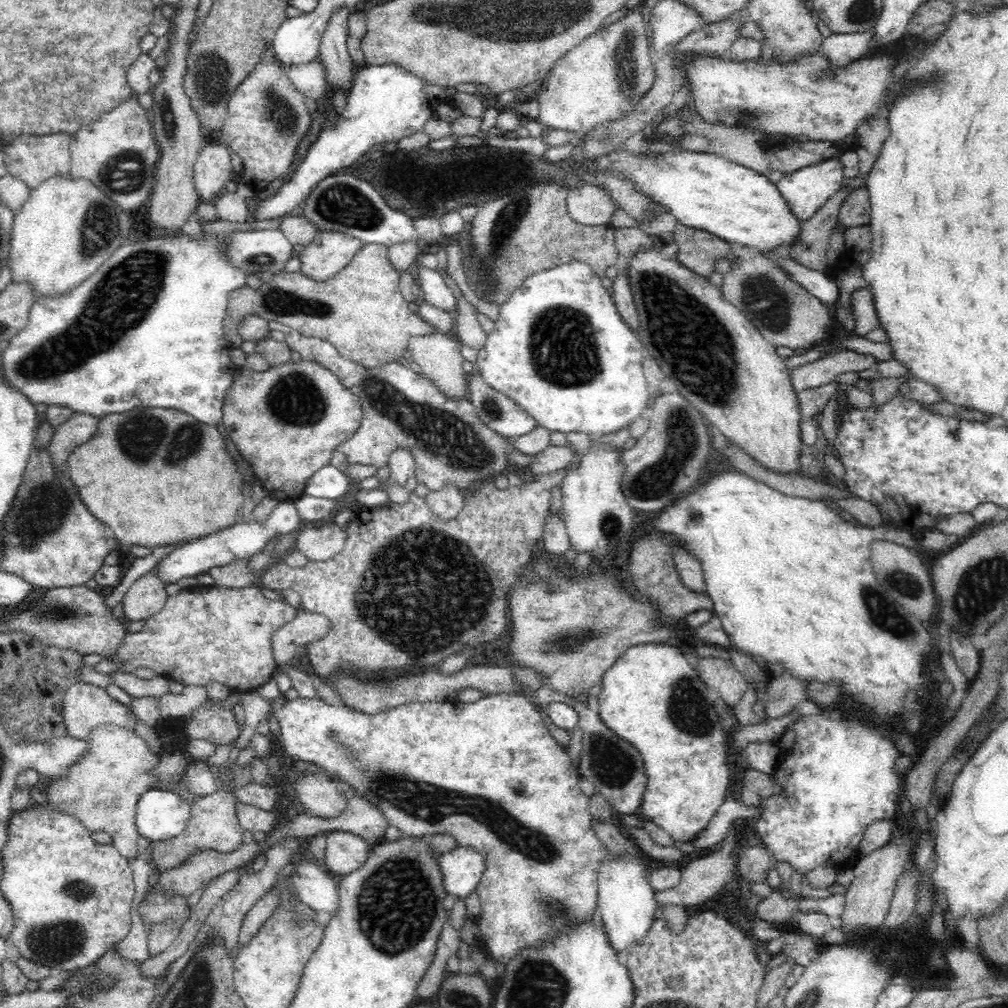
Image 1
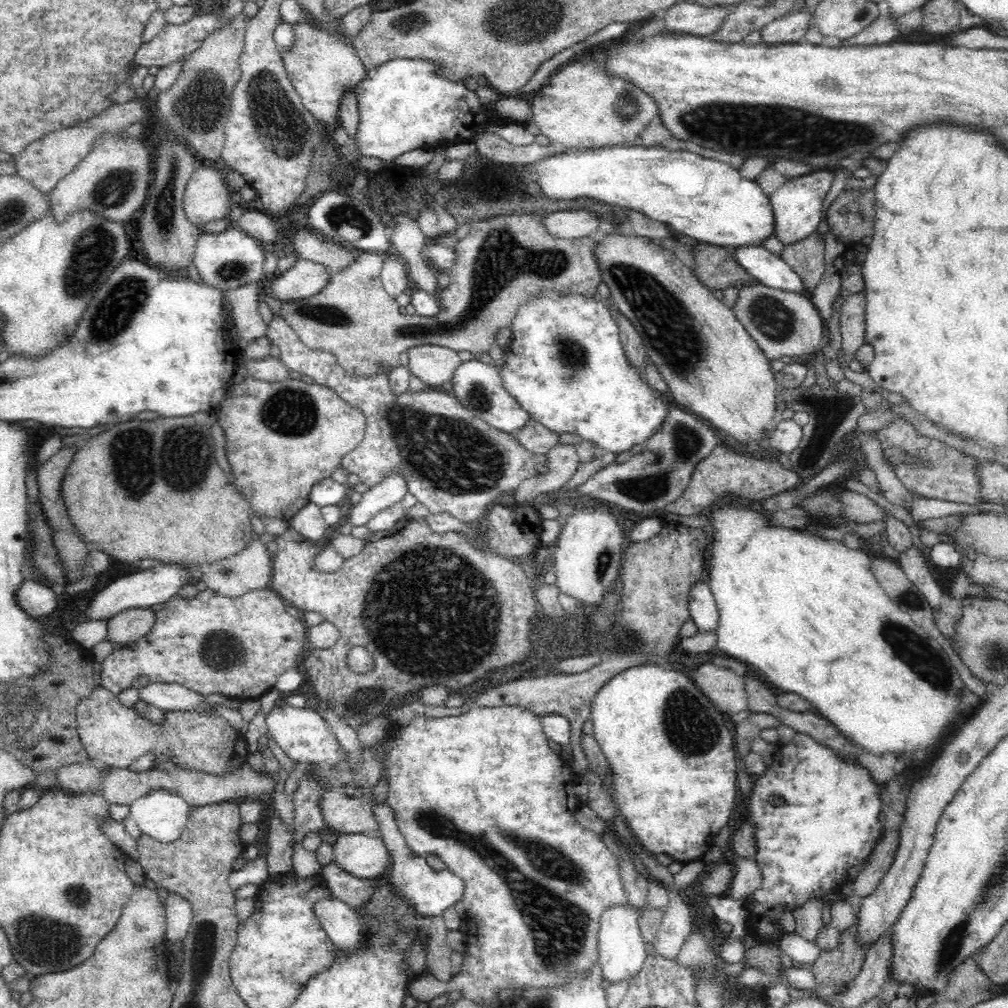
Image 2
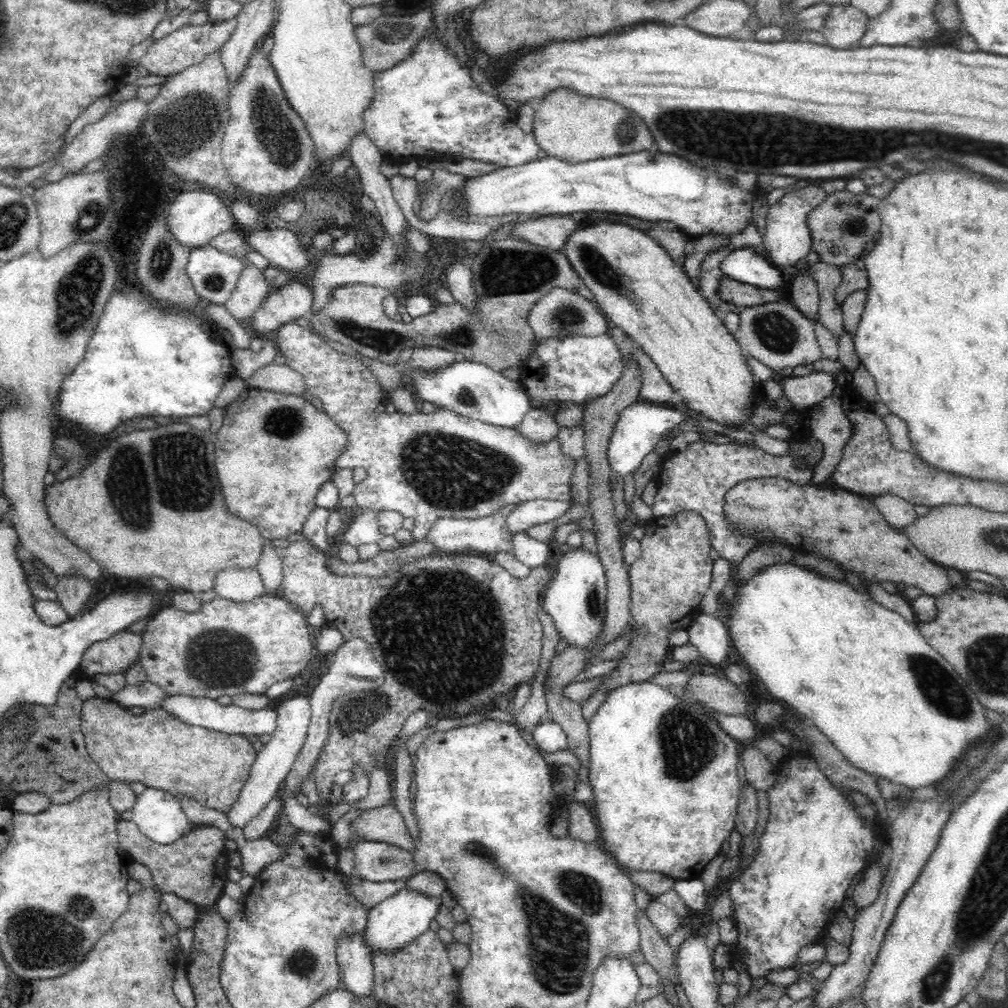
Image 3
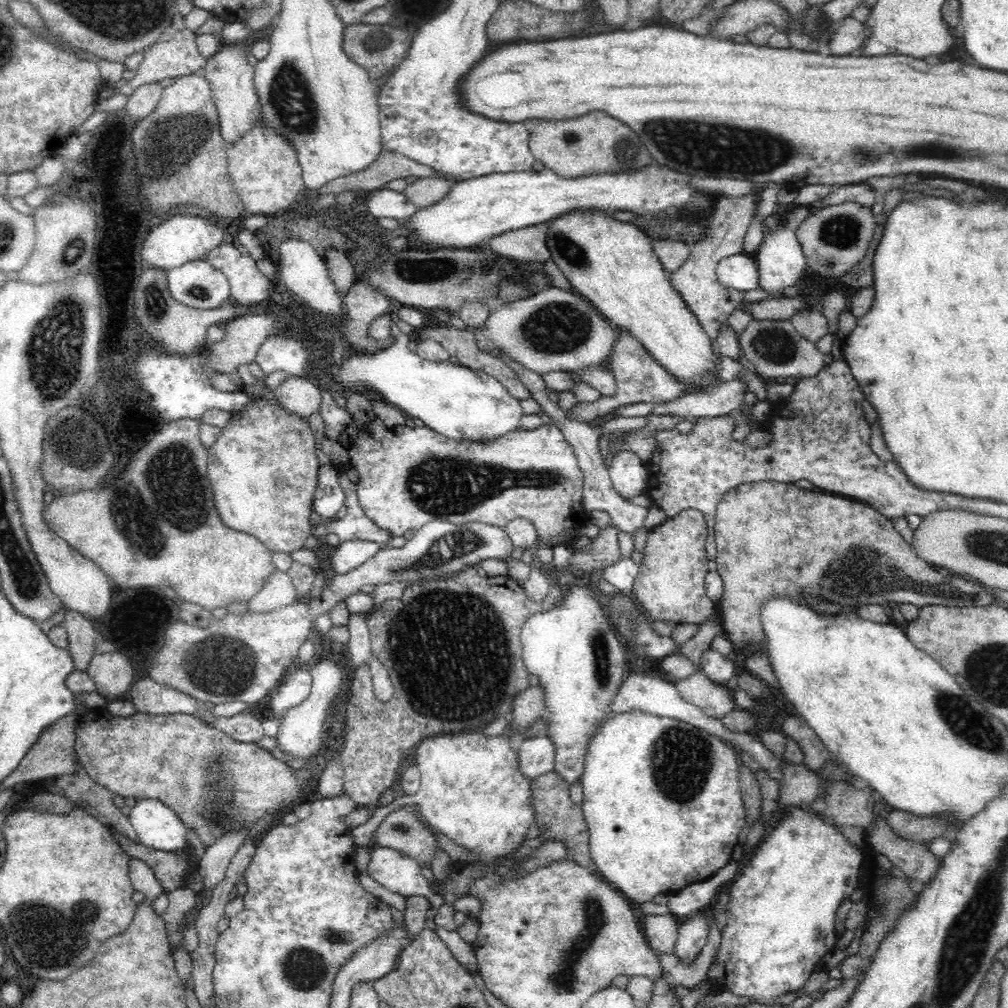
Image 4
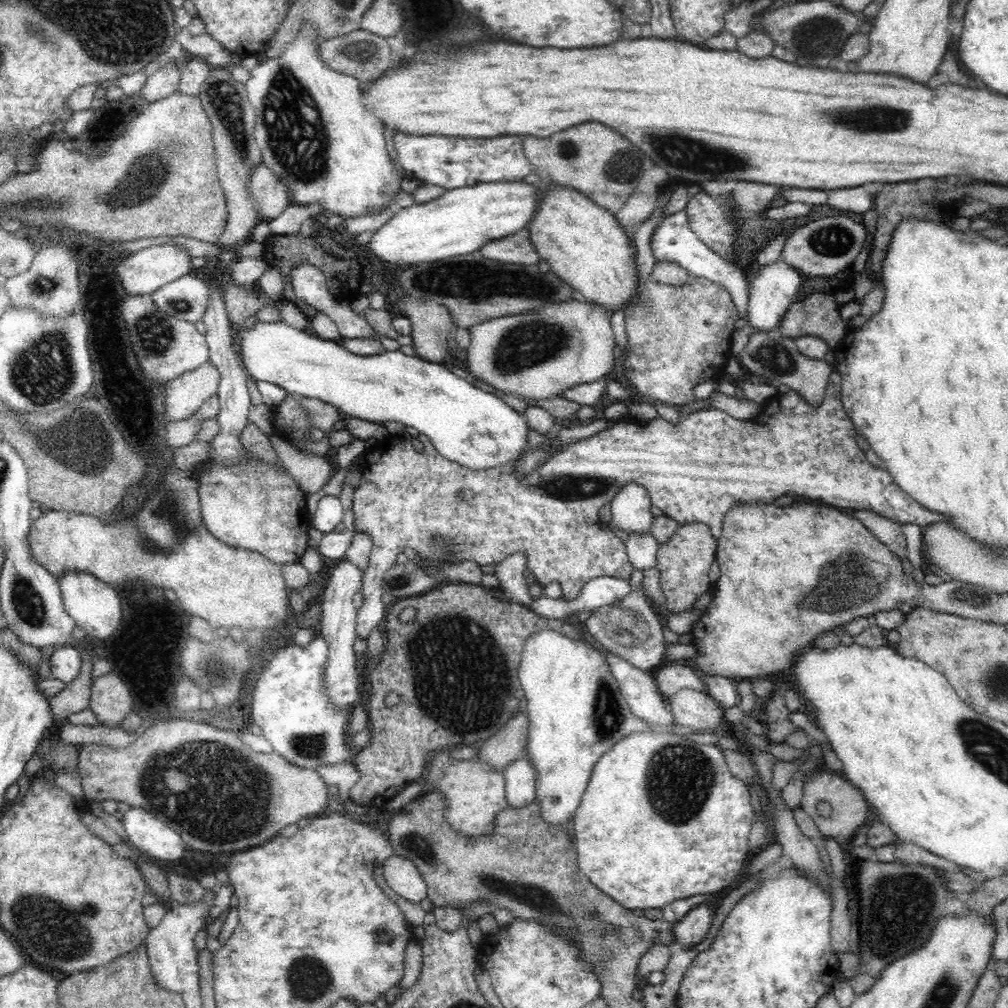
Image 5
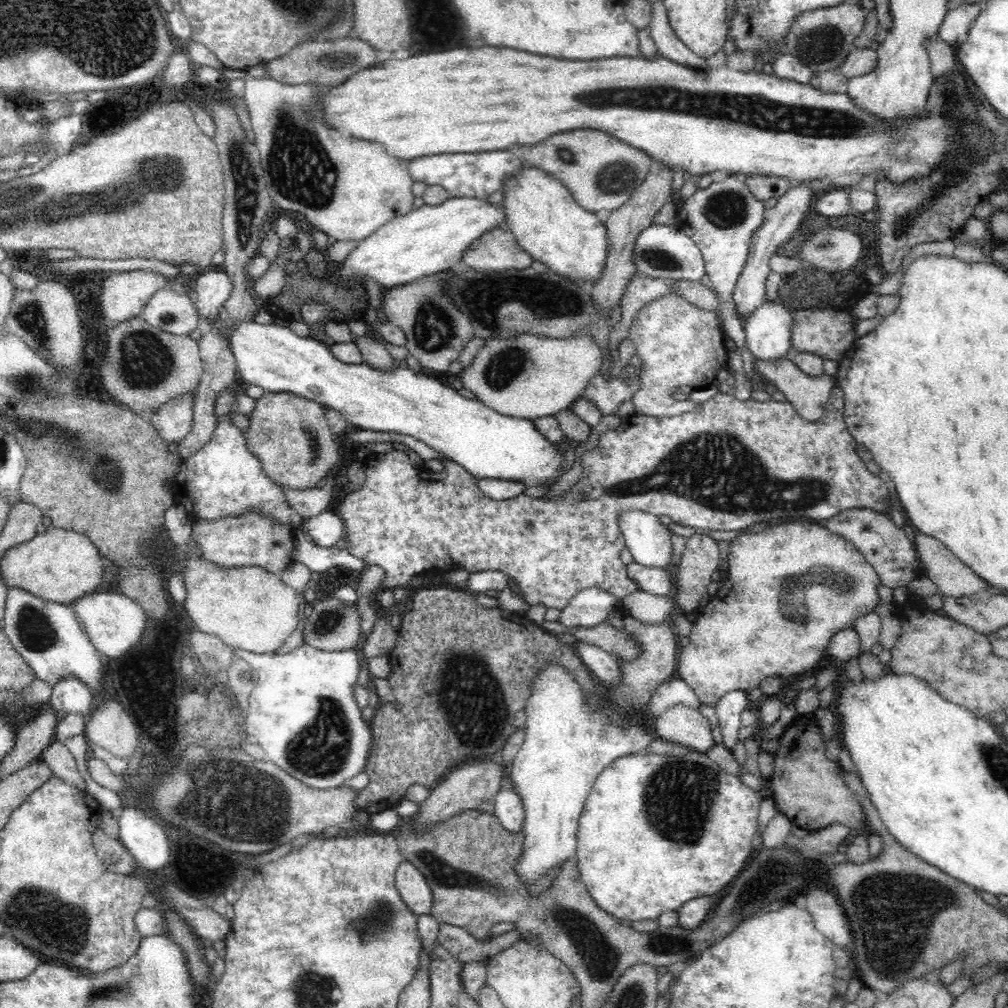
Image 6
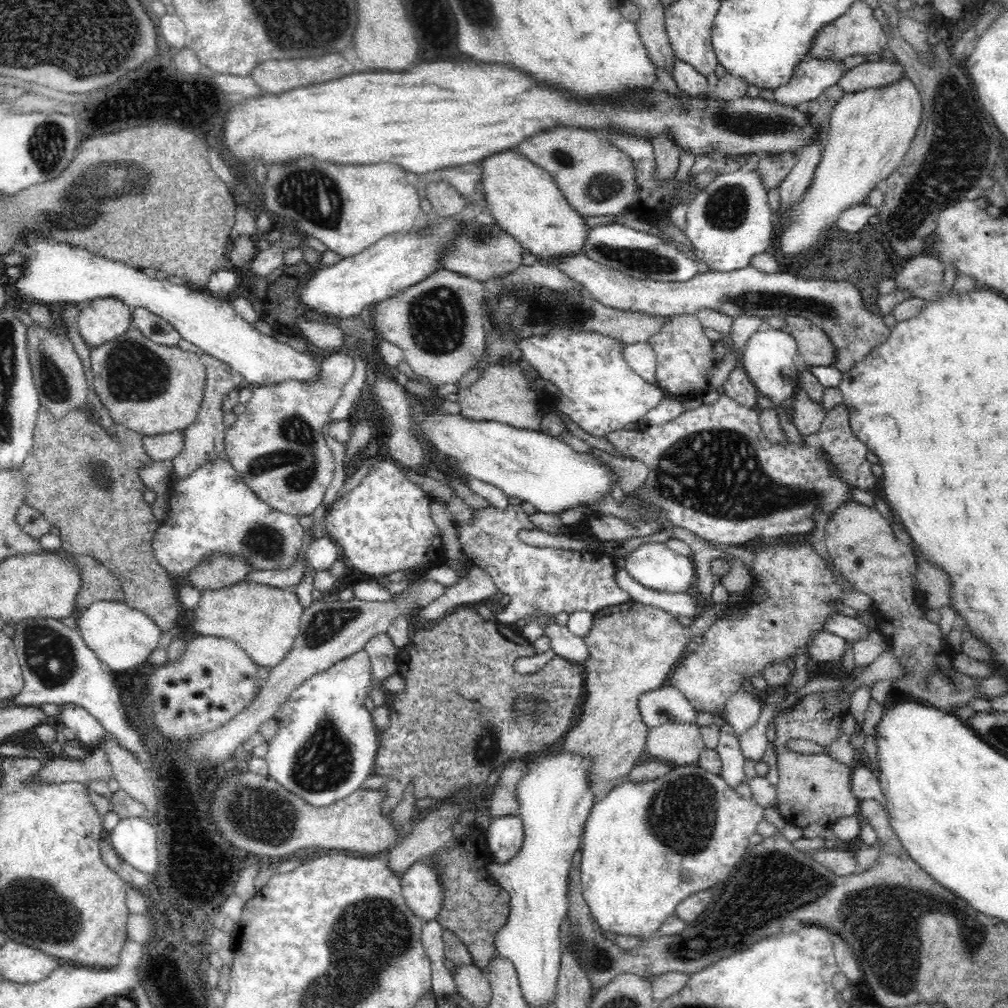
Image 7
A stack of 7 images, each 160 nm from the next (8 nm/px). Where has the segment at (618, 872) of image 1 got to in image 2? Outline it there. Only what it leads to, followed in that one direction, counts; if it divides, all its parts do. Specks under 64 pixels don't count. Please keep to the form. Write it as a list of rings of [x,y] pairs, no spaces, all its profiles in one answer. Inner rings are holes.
[[[629,902],[607,908],[602,914],[602,924],[597,938],[597,959],[602,969],[602,977],[610,983],[610,986],[616,986],[621,980],[634,979],[641,969],[641,964],[644,963],[646,946],[640,938],[638,920],[639,914]]]

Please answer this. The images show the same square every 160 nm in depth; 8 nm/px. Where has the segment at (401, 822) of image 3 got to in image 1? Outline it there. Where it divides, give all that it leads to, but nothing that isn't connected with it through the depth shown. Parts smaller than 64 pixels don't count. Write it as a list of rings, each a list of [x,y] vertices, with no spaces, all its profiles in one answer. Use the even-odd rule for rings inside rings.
[[[313,774],[300,776],[294,786],[304,811],[325,820],[340,818],[348,808],[349,800],[341,787],[338,782],[327,780],[325,776],[313,776]]]

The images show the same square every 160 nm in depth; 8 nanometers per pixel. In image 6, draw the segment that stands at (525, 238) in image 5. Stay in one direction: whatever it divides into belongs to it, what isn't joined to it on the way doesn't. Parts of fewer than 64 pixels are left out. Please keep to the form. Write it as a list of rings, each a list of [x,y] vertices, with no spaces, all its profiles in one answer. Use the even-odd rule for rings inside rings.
[[[494,227],[474,240],[466,248],[460,261],[476,272],[490,274],[528,268],[533,258],[518,245],[514,233],[502,227]]]

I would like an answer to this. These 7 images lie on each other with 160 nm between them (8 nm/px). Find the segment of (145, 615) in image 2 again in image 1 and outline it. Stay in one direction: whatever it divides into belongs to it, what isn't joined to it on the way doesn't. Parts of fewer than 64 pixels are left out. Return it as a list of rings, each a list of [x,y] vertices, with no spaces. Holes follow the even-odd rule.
[[[152,571],[138,578],[121,600],[126,620],[145,621],[161,611],[167,599],[164,589],[165,584]]]

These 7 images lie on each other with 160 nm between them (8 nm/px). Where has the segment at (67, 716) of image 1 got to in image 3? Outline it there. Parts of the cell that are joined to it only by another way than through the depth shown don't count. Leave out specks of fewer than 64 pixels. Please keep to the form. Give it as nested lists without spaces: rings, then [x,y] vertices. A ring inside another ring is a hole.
[[[96,696],[83,702],[80,710],[80,728],[90,759],[102,769],[106,778],[112,781],[113,787],[117,782],[123,782],[127,786],[139,782],[146,789],[165,790],[178,800],[188,797],[199,805],[224,815],[232,810],[232,806],[240,798],[240,792],[246,788],[246,781],[250,778],[252,765],[259,753],[246,737],[238,733],[226,735],[186,724],[177,716],[163,710],[161,706],[145,710],[140,715],[132,715],[113,699]]]

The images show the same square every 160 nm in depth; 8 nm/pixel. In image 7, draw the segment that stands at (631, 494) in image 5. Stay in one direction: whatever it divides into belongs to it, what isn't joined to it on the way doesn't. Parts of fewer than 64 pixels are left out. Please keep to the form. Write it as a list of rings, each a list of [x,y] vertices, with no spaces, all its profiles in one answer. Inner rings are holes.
[[[644,542],[628,555],[625,569],[631,580],[638,582],[646,589],[660,591],[660,593],[684,593],[699,599],[693,561],[674,554],[674,551],[668,549],[664,543]]]

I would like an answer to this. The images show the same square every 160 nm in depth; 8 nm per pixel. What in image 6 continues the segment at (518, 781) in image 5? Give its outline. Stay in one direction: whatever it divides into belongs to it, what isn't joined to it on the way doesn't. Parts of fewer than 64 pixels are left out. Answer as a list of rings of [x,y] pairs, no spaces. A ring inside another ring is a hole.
[[[505,778],[502,788],[499,790],[495,800],[493,816],[497,817],[502,829],[510,832],[510,835],[522,831],[525,820],[525,810],[518,793],[514,792],[514,785]]]

